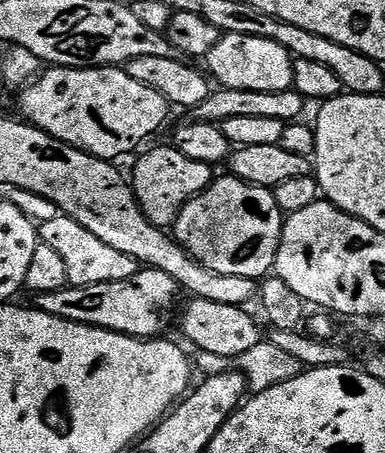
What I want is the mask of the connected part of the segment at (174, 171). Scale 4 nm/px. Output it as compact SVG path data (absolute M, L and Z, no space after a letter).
M172 144L156 146L153 150L147 150L145 149L135 159L137 162L132 174L130 170L132 193L136 195L146 220L150 220L150 224L157 226L160 230L168 230L175 227L178 216L186 208L188 201L194 196L198 196L212 183L214 170L205 162L190 160L190 156L182 156L182 152Z

